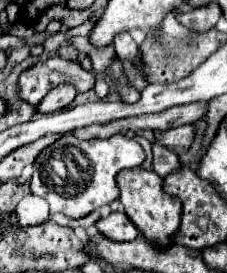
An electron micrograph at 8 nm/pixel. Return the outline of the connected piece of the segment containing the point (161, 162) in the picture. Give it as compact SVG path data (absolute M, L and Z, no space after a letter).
M154 144L154 146L152 146L152 152L154 152L152 170L154 170L158 176L164 178L164 176L168 176L170 172L174 172L174 170L180 166L178 156L176 156L172 150L168 150L168 148Z

